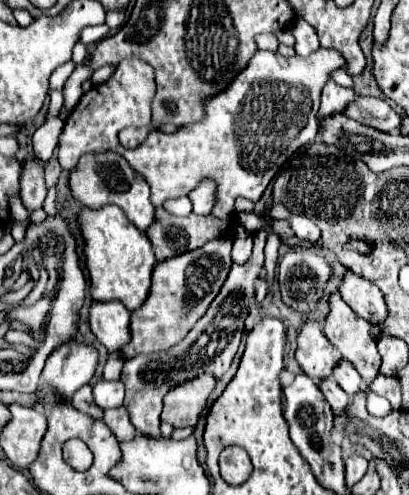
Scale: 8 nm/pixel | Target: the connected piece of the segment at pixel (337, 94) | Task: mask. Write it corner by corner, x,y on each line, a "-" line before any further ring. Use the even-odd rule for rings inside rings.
329,80
321,92
321,108
319,108
319,120
333,116
333,114
343,114
349,104
355,100
355,94
351,88
343,88

